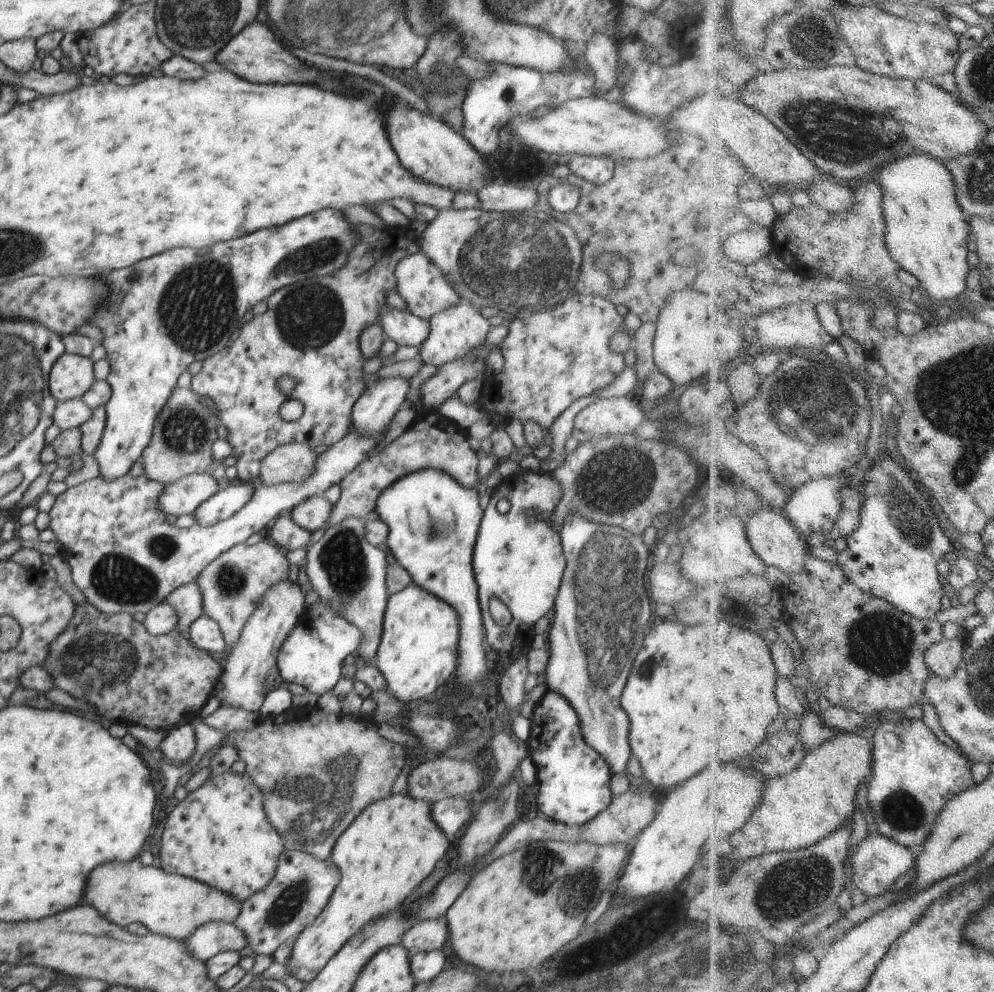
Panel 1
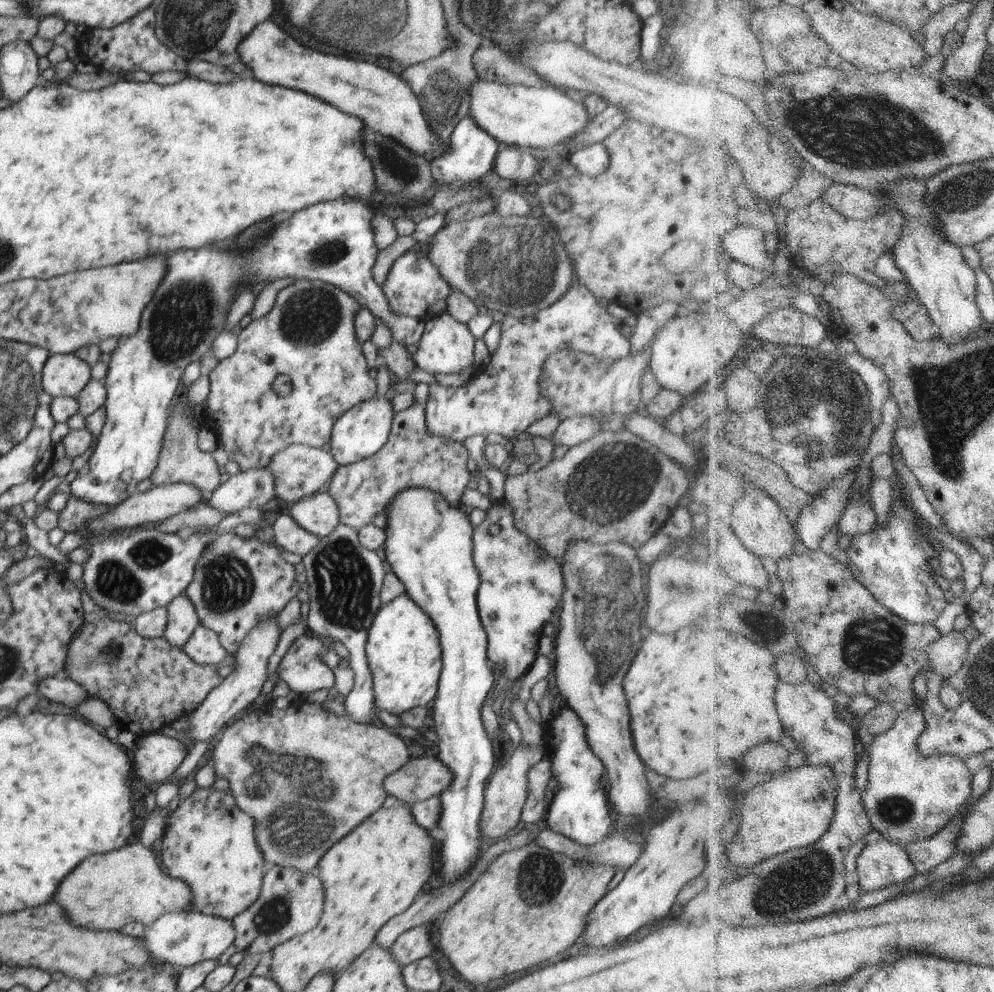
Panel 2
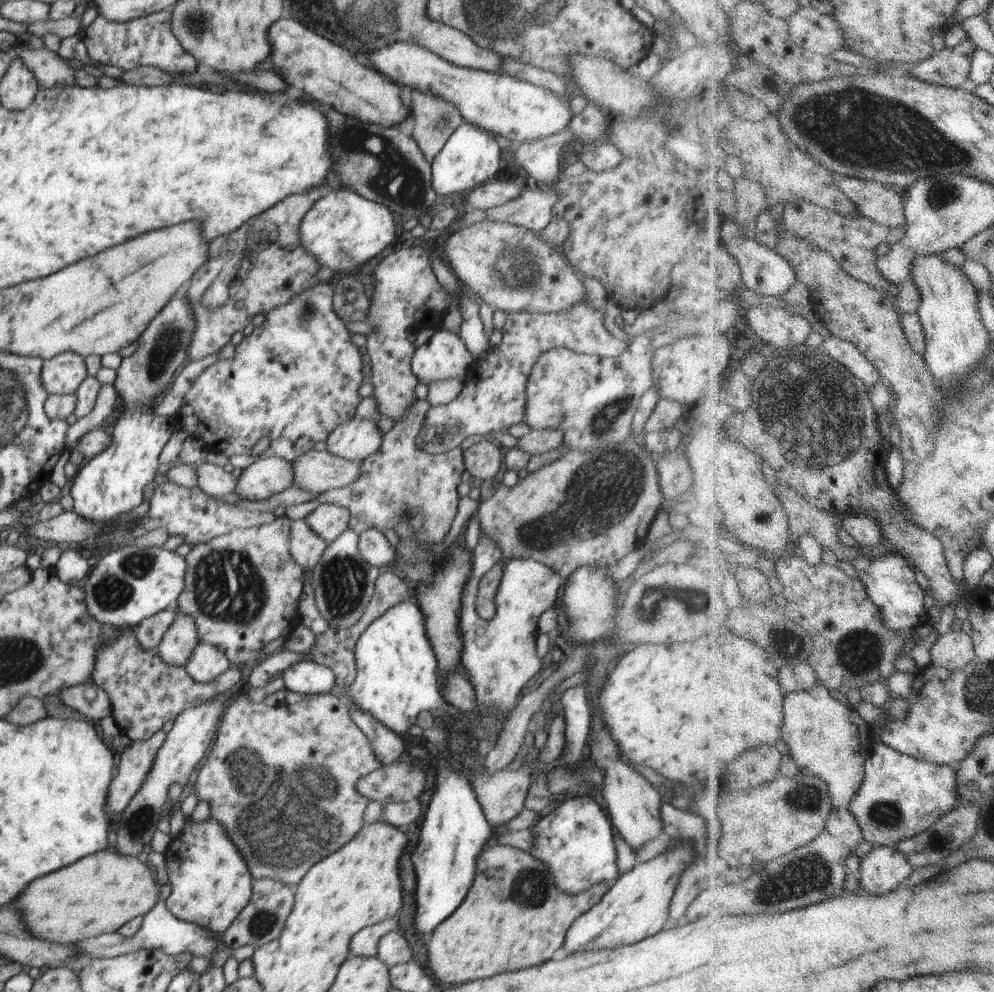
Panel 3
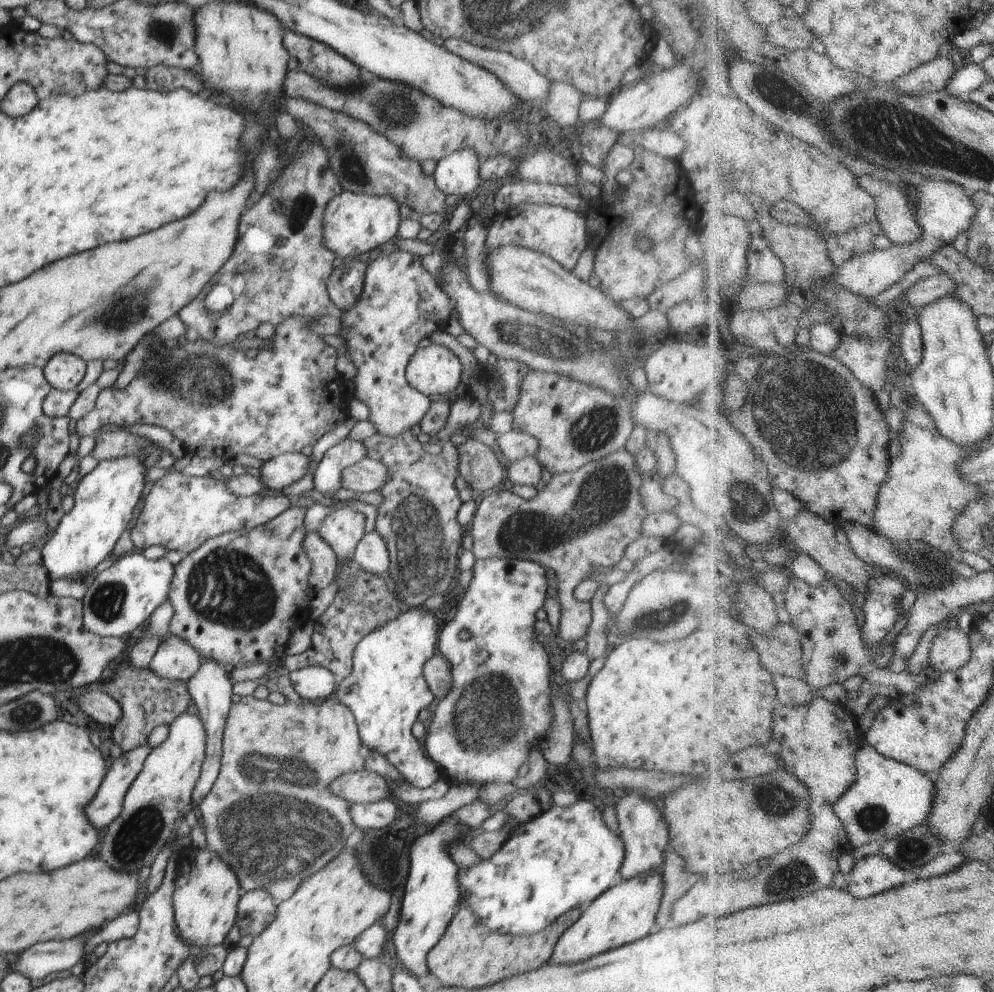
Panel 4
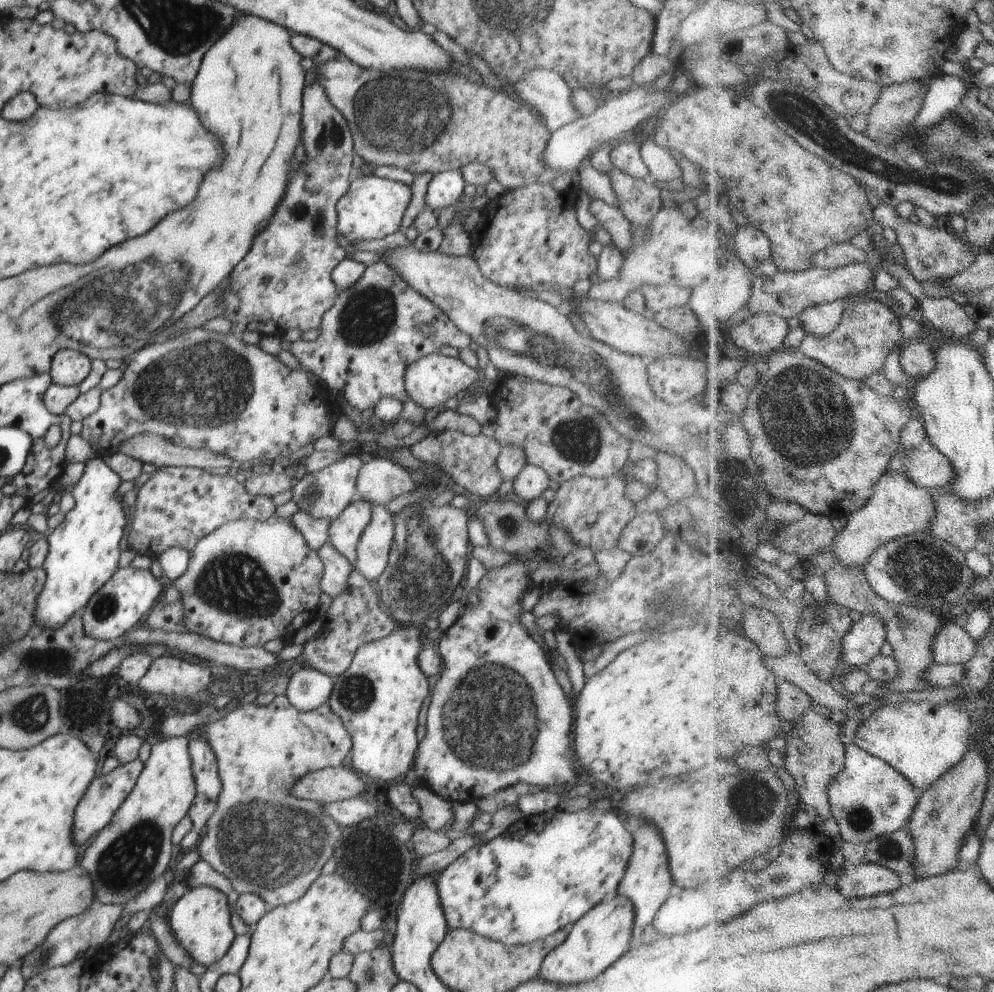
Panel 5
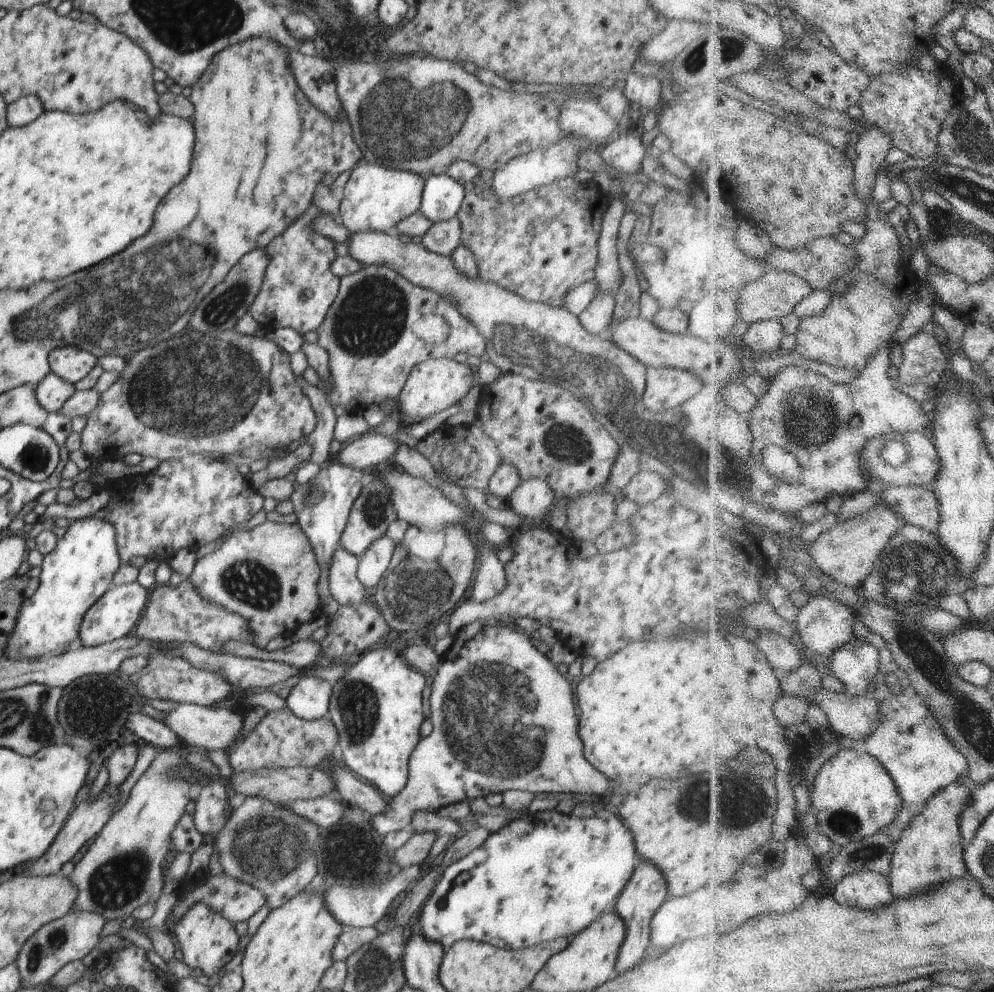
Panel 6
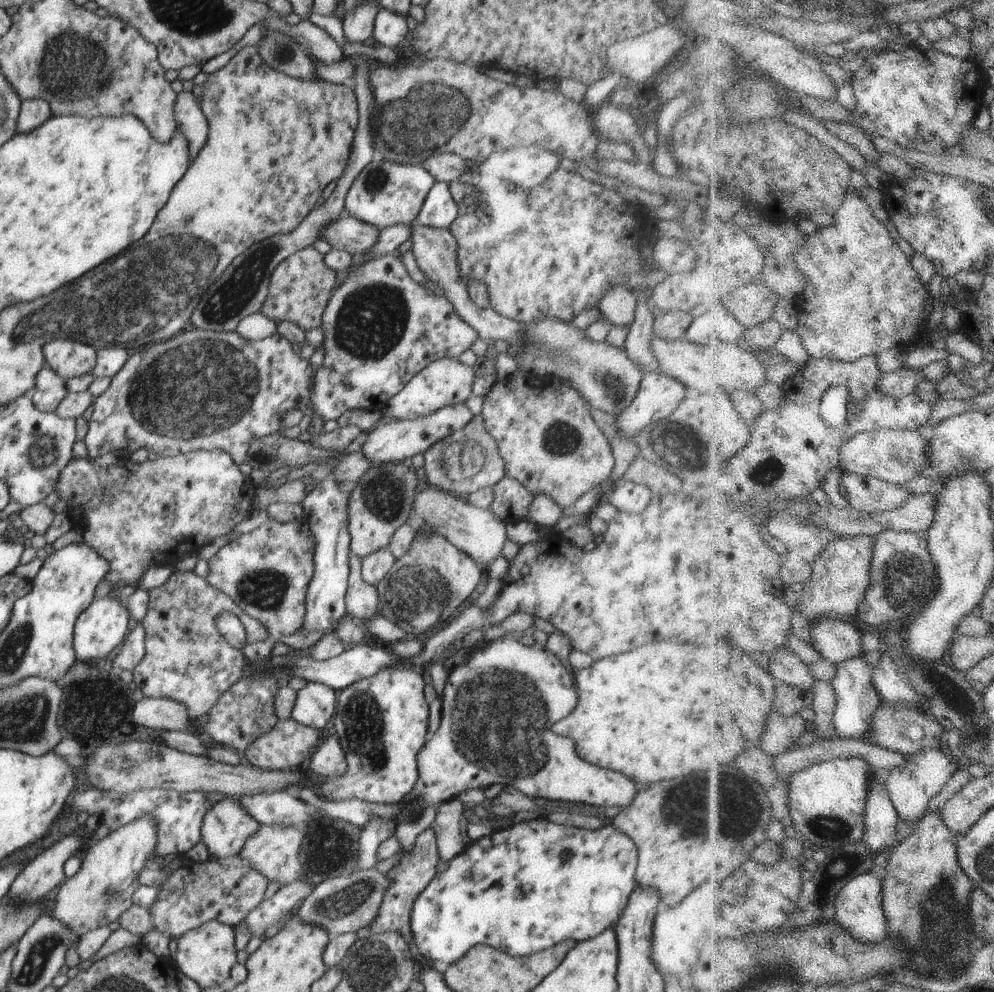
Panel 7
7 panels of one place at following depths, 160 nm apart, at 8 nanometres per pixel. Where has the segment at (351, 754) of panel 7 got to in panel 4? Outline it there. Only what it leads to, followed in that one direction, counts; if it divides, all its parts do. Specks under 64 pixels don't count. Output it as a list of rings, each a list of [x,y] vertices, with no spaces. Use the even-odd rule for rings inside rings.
[[[424,607],[405,608],[386,624],[369,632],[356,645],[353,652],[352,672],[337,685],[337,700],[345,704],[355,716],[357,729],[364,748],[382,753],[403,778],[416,788],[432,786],[440,778],[437,764],[428,756],[421,744],[412,736],[412,724],[418,720],[420,710],[431,709],[435,696],[423,675],[424,665],[437,650],[438,624],[434,614]]]

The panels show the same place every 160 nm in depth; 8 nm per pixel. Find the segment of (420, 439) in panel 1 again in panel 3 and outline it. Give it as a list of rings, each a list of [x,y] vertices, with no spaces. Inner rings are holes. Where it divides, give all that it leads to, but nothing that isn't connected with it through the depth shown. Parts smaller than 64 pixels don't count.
[[[414,400],[412,406],[408,408],[408,412],[395,422],[392,429],[382,436],[382,444],[377,452],[361,458],[362,468],[360,468],[360,476],[356,482],[352,482],[350,486],[344,488],[336,488],[328,490],[317,496],[316,499],[309,501],[301,507],[293,505],[285,508],[283,513],[290,520],[300,520],[302,514],[310,514],[316,506],[320,504],[336,504],[343,508],[348,508],[350,512],[350,528],[356,535],[360,535],[363,527],[375,526],[380,531],[392,530],[399,537],[399,543],[396,546],[396,569],[404,572],[404,580],[408,580],[408,584],[416,584],[416,580],[420,580],[420,576],[426,574],[426,582],[432,580],[436,568],[446,560],[449,546],[446,538],[451,530],[454,520],[457,516],[457,509],[460,498],[458,496],[458,486],[461,484],[461,476],[465,471],[463,462],[462,448],[457,447],[453,450],[432,455],[423,451],[417,445],[417,437],[420,435],[422,422],[428,414],[432,406],[428,400]]]

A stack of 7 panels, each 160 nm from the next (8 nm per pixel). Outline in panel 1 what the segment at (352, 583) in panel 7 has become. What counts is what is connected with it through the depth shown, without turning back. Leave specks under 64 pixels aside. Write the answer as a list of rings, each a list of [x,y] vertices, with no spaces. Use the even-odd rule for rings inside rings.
[[[289,513],[276,518],[274,526],[270,528],[270,538],[285,552],[308,548],[312,544],[311,536],[312,533],[292,521]]]

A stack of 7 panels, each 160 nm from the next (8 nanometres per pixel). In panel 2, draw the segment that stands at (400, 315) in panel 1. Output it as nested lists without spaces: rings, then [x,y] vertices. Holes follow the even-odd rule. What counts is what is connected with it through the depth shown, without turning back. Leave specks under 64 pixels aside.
[[[341,197],[308,206],[292,215],[281,217],[272,232],[260,240],[254,240],[248,248],[236,246],[212,246],[204,250],[180,250],[168,258],[168,270],[160,282],[152,302],[144,308],[138,332],[132,336],[122,336],[112,360],[107,366],[105,379],[107,418],[102,434],[96,442],[92,456],[88,460],[88,474],[77,477],[70,484],[69,495],[96,504],[96,506],[117,506],[137,493],[140,482],[152,476],[158,466],[164,434],[168,428],[170,408],[175,401],[175,392],[183,378],[188,364],[211,355],[212,344],[224,331],[226,316],[232,306],[236,292],[242,286],[256,286],[258,282],[270,282],[280,278],[296,278],[321,281],[332,284],[346,292],[363,308],[368,308],[375,318],[388,327],[392,340],[409,346],[419,344],[425,330],[425,322],[410,316],[398,316],[390,310],[383,288],[373,280],[372,269],[379,254],[372,228],[375,212],[369,202],[358,198]]]

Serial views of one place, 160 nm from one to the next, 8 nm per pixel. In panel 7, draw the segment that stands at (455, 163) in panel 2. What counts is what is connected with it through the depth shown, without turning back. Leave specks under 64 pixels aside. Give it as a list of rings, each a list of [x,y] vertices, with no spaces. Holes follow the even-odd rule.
[[[435,181],[414,223],[427,227],[450,228],[458,216],[458,204],[448,188],[450,188],[449,183]]]

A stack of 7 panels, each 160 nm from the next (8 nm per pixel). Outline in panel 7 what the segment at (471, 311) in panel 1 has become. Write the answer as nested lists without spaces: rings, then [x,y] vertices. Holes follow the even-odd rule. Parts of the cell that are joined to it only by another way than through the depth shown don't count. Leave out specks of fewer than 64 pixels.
[[[452,357],[436,359],[417,372],[398,394],[389,399],[386,408],[382,410],[383,419],[412,420],[427,417],[442,407],[464,404],[472,392],[473,380],[478,373],[473,367]]]

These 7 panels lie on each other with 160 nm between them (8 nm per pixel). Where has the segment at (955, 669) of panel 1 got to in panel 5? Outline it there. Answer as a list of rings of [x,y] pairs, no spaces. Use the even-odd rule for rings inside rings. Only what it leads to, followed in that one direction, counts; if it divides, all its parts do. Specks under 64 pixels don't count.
[[[963,621],[946,625],[934,640],[936,662],[943,665],[965,665],[978,652],[978,641]]]

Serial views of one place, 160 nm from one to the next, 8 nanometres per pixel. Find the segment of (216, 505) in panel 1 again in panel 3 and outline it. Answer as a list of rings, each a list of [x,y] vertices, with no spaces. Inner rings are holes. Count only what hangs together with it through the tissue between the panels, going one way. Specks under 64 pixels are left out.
[[[277,457],[258,459],[237,475],[234,493],[245,501],[266,500],[288,489],[294,482],[292,461]]]

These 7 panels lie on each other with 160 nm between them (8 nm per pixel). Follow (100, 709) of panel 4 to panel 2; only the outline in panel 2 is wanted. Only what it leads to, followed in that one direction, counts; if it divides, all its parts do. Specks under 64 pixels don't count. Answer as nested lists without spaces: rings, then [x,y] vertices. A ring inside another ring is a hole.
[[[48,676],[38,682],[38,695],[68,708],[78,710],[78,704],[90,698],[84,686],[65,676]]]

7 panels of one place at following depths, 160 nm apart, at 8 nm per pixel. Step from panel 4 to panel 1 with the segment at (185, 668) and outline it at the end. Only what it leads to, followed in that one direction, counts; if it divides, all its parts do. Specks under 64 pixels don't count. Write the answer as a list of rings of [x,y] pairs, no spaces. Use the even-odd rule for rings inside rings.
[[[196,581],[176,588],[167,600],[170,608],[176,610],[176,631],[181,632],[188,639],[188,632],[192,624],[203,616],[202,594]]]

